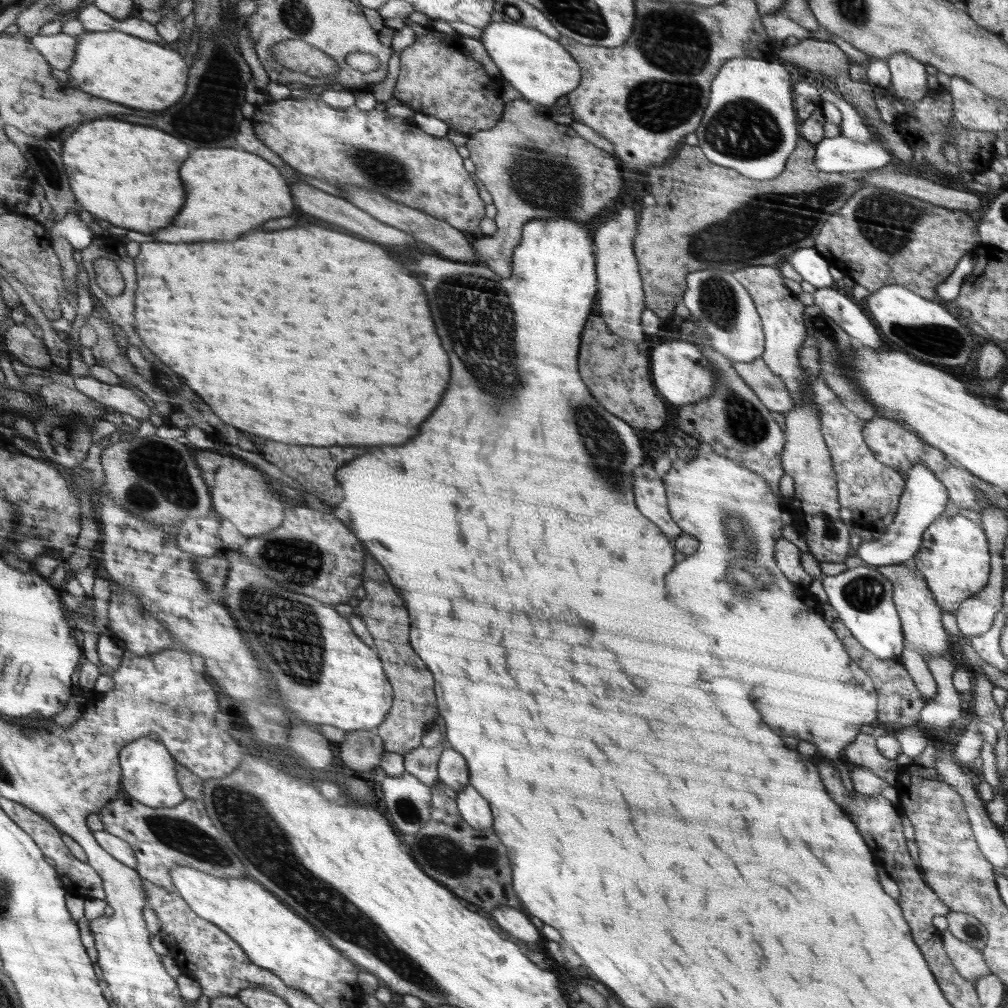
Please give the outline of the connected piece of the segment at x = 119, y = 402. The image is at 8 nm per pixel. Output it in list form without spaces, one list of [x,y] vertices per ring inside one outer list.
[[[88,375],[76,380],[78,388],[92,399],[103,403],[111,409],[116,409],[121,413],[128,413],[139,420],[149,418],[152,414],[152,407],[148,406],[138,394],[134,394],[129,388],[121,385],[112,386]]]

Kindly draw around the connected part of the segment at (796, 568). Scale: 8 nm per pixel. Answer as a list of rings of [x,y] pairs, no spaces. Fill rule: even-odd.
[[[784,539],[775,544],[775,559],[780,570],[798,587],[808,587],[813,581],[800,563],[801,551],[792,542]]]

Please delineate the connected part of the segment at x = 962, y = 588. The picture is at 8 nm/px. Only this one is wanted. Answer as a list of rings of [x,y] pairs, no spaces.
[[[963,515],[938,517],[922,535],[918,552],[913,556],[914,567],[922,573],[939,608],[956,612],[960,604],[980,592],[989,581],[990,554],[984,530]]]

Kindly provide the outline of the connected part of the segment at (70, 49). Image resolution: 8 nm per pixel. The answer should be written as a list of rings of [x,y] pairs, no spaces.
[[[61,32],[56,35],[38,35],[32,41],[55,68],[68,72],[75,63],[79,36]]]

